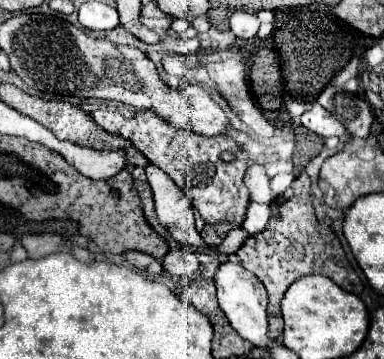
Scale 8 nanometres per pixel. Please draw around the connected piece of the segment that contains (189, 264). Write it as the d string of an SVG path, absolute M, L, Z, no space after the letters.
M188 249L168 251L162 259L164 271L174 275L174 277L188 277L198 269L198 265L200 265L200 261L198 261L196 253L188 251Z

